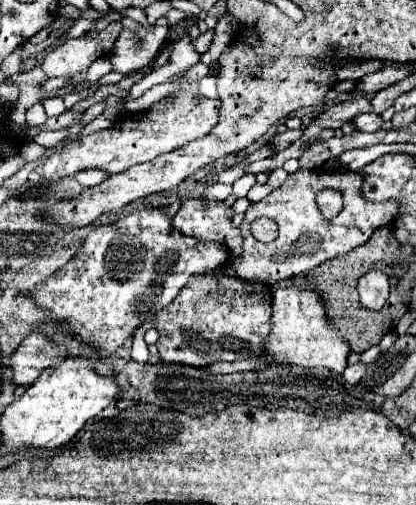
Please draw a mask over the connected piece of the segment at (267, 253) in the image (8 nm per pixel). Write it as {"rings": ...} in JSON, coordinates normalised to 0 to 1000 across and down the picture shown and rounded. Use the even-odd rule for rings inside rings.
{"rings":[[[716,335],[692,347],[683,366],[635,390],[620,402],[606,402],[587,426],[577,446],[587,469],[587,497],[577,513],[563,513],[563,537],[582,552],[620,552],[630,560],[659,564],[678,552],[712,549],[731,537],[764,529],[769,521],[803,513],[822,501],[837,501],[870,481],[880,481],[894,461],[923,446],[938,446],[957,422],[957,406],[947,398],[894,402],[880,398],[865,382],[875,350],[851,339],[788,339],[788,335]],[[774,374],[808,374],[827,386],[827,410],[803,434],[779,434],[760,386]],[[620,430],[649,430],[668,446],[668,469],[654,481],[625,481],[601,461],[606,438]]]}

